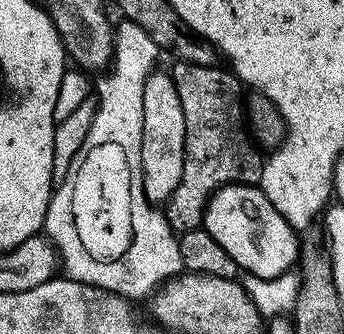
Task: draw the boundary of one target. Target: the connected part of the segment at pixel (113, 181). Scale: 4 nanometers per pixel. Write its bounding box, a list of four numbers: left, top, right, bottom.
[43,21,183,297]

